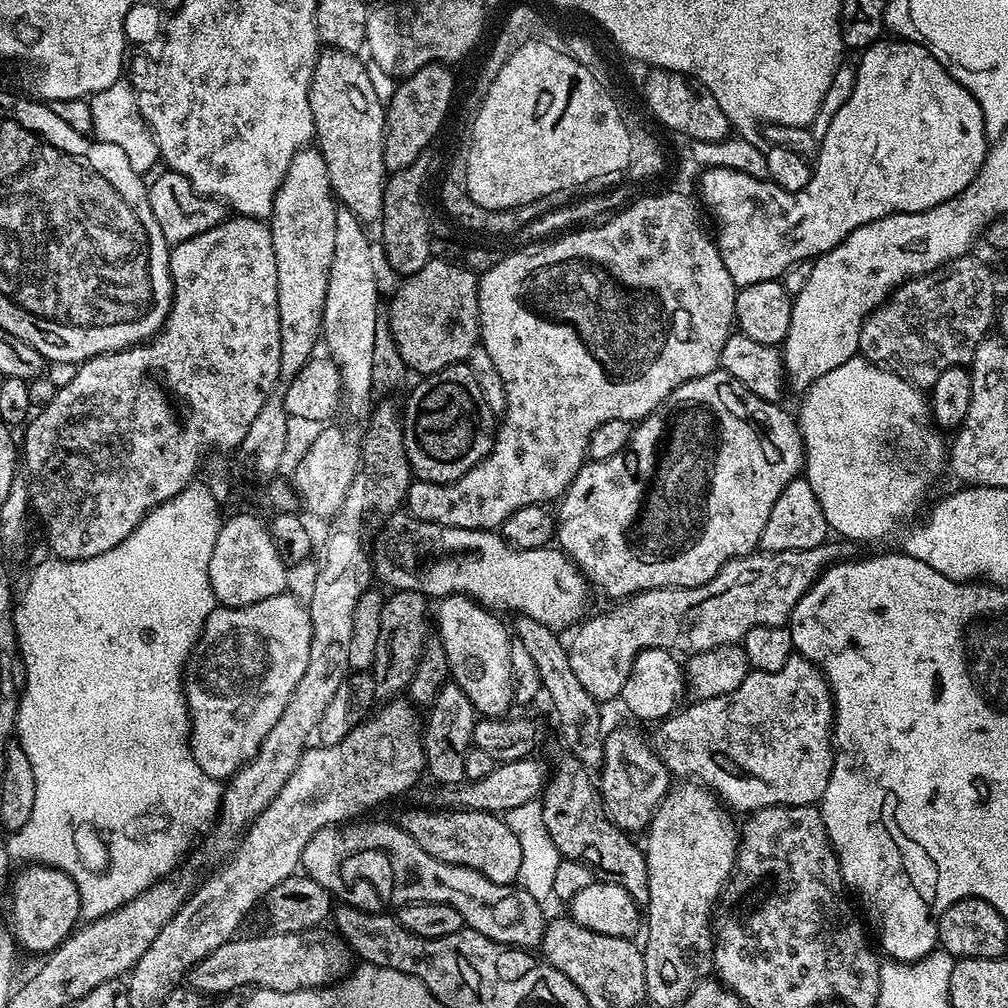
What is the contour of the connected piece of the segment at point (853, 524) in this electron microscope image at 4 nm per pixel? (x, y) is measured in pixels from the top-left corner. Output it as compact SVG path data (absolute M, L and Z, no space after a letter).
M857 354L842 362L842 366L834 366L830 374L822 374L803 396L798 411L804 439L803 475L818 498L818 506L822 506L829 529L837 537L853 542L882 539L888 532L884 524L894 523L915 506L916 499L928 488L928 472L934 471L939 464L941 467L946 452L946 440L944 444L925 393L901 376L879 368Z

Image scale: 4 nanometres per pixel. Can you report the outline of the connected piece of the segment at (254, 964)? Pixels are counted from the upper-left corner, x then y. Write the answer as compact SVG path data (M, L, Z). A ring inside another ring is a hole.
M318 927L308 932L269 931L268 936L252 936L249 940L233 938L193 965L187 973L187 983L212 998L235 993L235 988L244 988L247 984L275 992L327 988L353 971L354 956L340 935L332 930L324 931L323 927Z

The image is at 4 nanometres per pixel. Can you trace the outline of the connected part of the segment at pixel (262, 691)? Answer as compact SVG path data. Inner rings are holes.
M281 594L274 597L268 597L265 600L258 601L256 604L244 605L241 608L229 608L218 606L206 618L204 628L200 631L200 636L196 640L192 652L184 666L183 682L184 697L188 703L188 719L190 721L190 743L192 745L192 757L194 762L206 774L210 774L221 782L227 781L236 773L243 764L254 759L258 750L262 746L262 738L270 734L270 729L278 722L278 717L282 715L282 710L286 710L286 702L290 702L290 694L294 694L294 686L298 686L298 681L302 679L302 674L306 674L306 662L310 662L310 638L312 637L312 627L310 626L310 614L307 607L295 600L293 596Z

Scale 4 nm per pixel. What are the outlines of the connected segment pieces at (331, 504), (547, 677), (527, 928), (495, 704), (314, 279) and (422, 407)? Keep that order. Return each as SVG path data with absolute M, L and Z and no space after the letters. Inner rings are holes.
M328 424L309 444L297 462L290 482L297 492L301 505L316 518L333 519L339 515L346 492L360 469L361 431L357 428L342 430L337 424Z
M515 615L513 624L510 624L515 641L525 646L529 651L534 666L538 669L541 689L549 696L553 708L558 712L560 734L565 746L570 750L569 755L578 760L580 765L590 774L599 771L604 764L605 729L602 730L602 718L598 708L599 701L580 683L570 667L567 645L557 637L557 631L535 622L529 616Z
M348 822L343 826L320 829L308 842L300 854L300 865L303 875L314 878L318 886L322 886L337 901L352 908L361 908L364 912L383 912L399 910L403 904L422 902L438 902L446 906L454 906L458 914L462 914L465 925L472 931L482 934L499 944L513 948L532 950L544 936L546 915L541 901L535 900L525 888L516 884L499 884L490 882L478 870L470 870L461 864L447 864L422 850L410 833L396 824L360 824Z
M445 596L439 604L440 609L434 612L434 624L440 627L438 641L445 650L451 679L465 692L481 717L507 717L514 708L514 697L510 666L513 641L506 624L496 617L499 615L495 611L468 596Z
M316 146L300 149L286 172L272 203L270 227L278 266L278 314L280 315L280 380L287 382L314 356L321 339L322 314L330 262L334 258L334 230L338 200L333 195L326 162Z
M467 363L451 364L437 372L427 373L424 380L408 396L408 405L402 408L404 449L408 466L415 479L428 484L452 484L466 474L479 460L485 460L492 451L494 439L494 414L482 398L482 386L474 378Z

